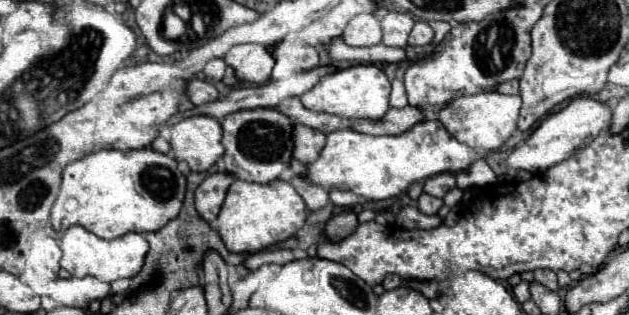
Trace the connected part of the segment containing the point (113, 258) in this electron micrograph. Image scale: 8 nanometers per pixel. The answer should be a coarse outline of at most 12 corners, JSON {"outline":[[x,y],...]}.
{"outline":[[78,225],[64,231],[60,267],[112,283],[138,275],[140,233],[106,241]]}

